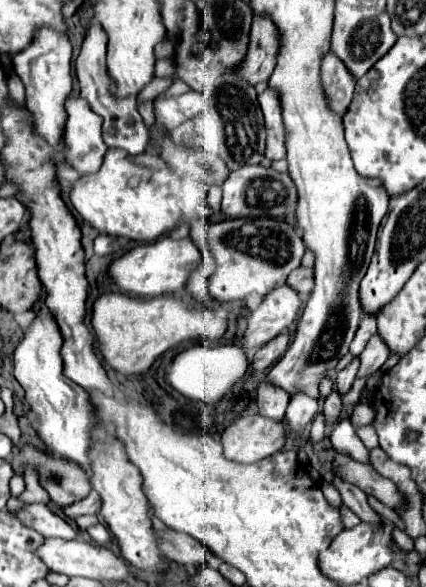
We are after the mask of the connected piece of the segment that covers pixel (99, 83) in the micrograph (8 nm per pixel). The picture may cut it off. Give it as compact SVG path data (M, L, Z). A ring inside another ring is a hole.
M94 22L88 30L82 50L76 58L76 76L80 82L80 96L90 104L90 108L102 116L102 138L108 148L122 148L130 154L142 154L148 146L148 128L142 122L142 116L136 110L136 98L114 98L110 94L110 76L106 74L106 34L104 30Z

